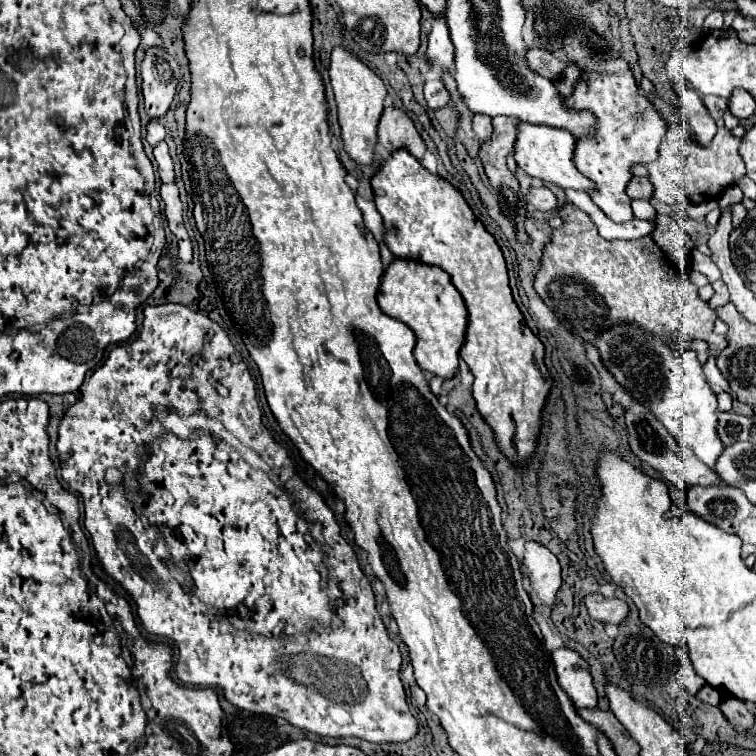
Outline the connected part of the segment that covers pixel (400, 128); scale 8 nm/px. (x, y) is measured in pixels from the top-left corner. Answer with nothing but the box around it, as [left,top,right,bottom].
[378,106,426,160]

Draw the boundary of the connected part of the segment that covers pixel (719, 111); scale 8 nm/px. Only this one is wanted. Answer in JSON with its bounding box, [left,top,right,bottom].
[700,94,728,120]

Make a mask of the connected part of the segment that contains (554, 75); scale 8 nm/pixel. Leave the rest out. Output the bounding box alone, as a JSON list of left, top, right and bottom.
[528,48,572,80]

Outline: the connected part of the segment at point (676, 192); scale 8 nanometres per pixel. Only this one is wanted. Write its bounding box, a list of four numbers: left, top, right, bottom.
[644,96,744,206]

